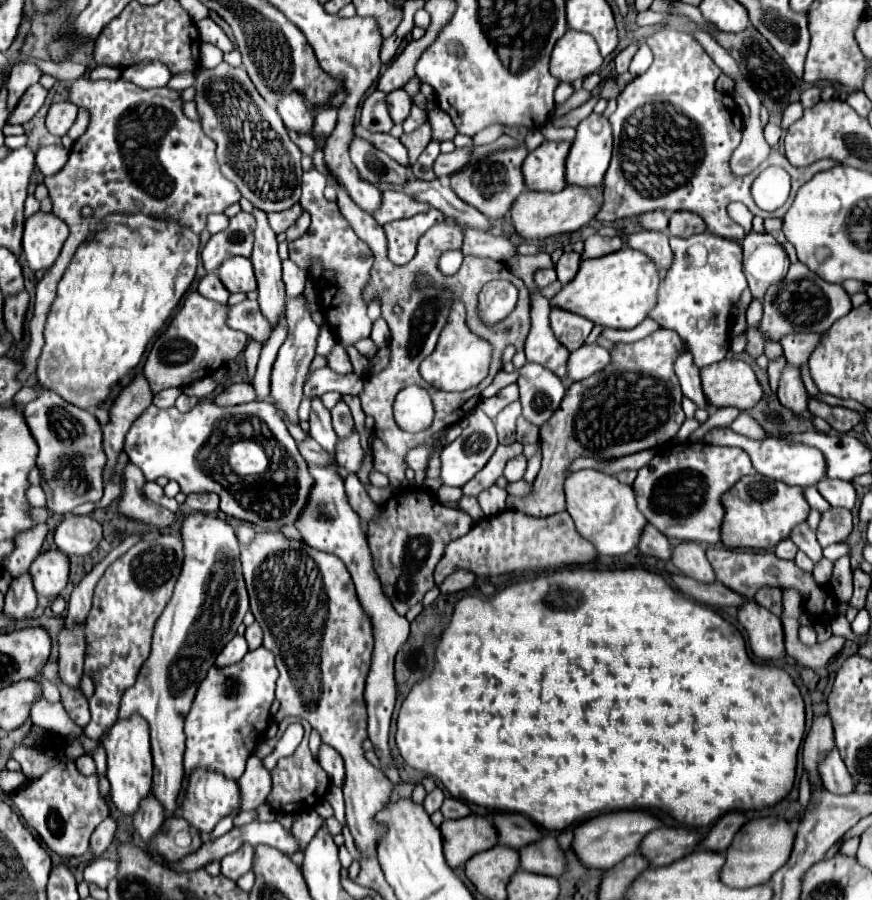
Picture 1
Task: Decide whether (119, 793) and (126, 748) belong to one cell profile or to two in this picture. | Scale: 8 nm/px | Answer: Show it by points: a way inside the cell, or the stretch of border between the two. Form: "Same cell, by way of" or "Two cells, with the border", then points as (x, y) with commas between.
Same cell, by way of (117, 763)

